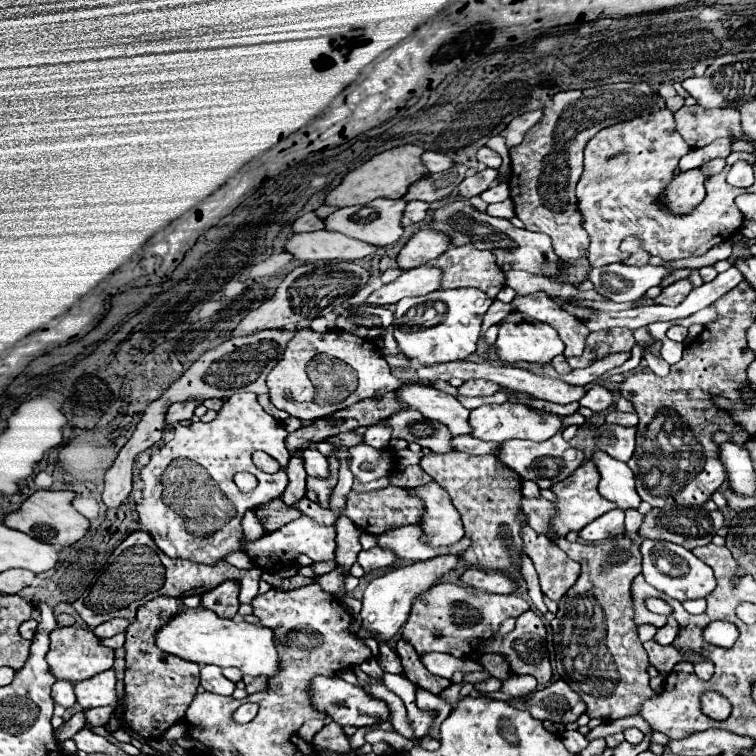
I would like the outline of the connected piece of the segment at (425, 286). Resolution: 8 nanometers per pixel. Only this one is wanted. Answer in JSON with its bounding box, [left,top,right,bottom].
[367,263,441,305]

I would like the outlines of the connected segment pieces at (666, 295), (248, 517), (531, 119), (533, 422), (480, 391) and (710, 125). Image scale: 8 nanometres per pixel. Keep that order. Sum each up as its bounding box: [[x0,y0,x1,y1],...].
[[657,279,693,305],[241,513,265,541],[503,107,543,147],[469,401,563,443],[457,379,499,397],[675,105,745,149]]

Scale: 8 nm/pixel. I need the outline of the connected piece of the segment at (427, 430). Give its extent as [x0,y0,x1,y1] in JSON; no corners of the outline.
[381,409,453,453]

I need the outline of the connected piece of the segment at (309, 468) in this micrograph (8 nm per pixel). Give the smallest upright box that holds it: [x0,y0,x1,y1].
[293,447,329,477]

